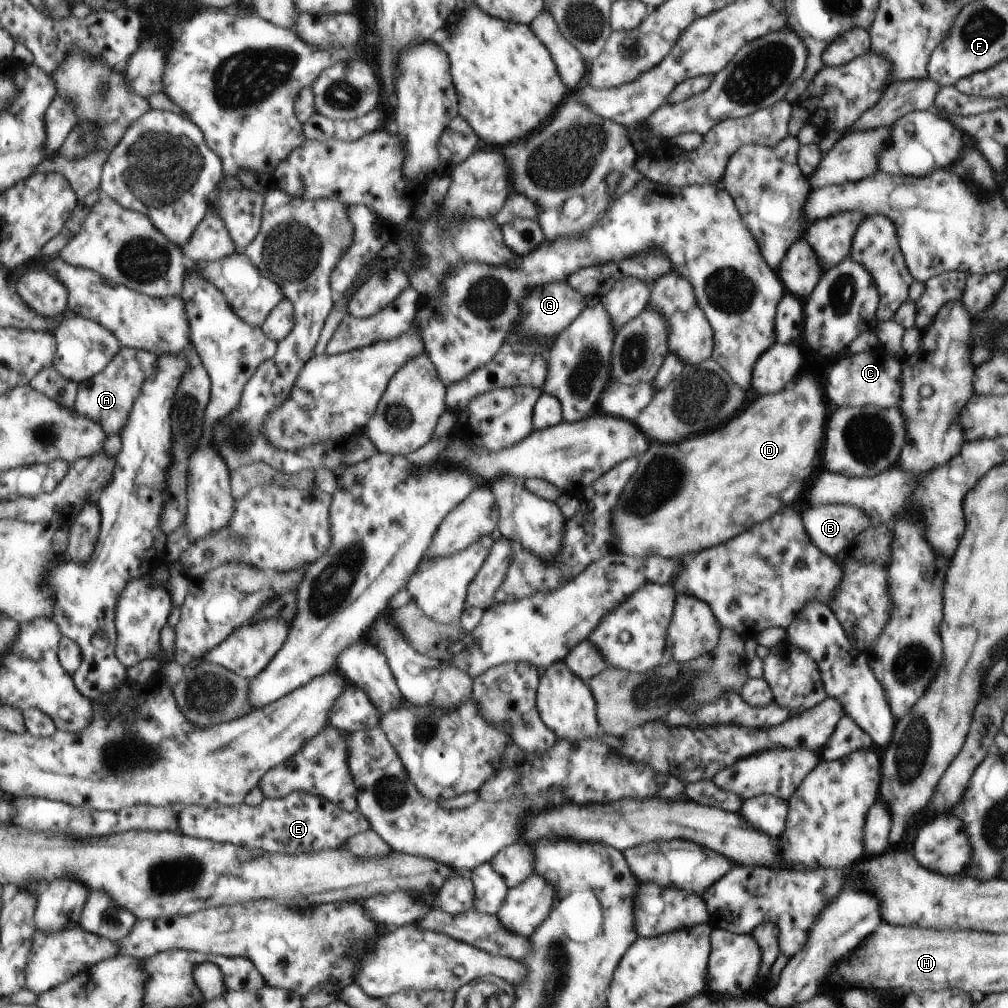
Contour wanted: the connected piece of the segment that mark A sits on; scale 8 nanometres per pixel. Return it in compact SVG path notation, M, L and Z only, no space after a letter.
M122 347L118 356L102 373L79 385L75 409L80 415L98 422L106 431L107 438L121 436L144 383L153 373L158 372L159 359L158 355L145 349Z

